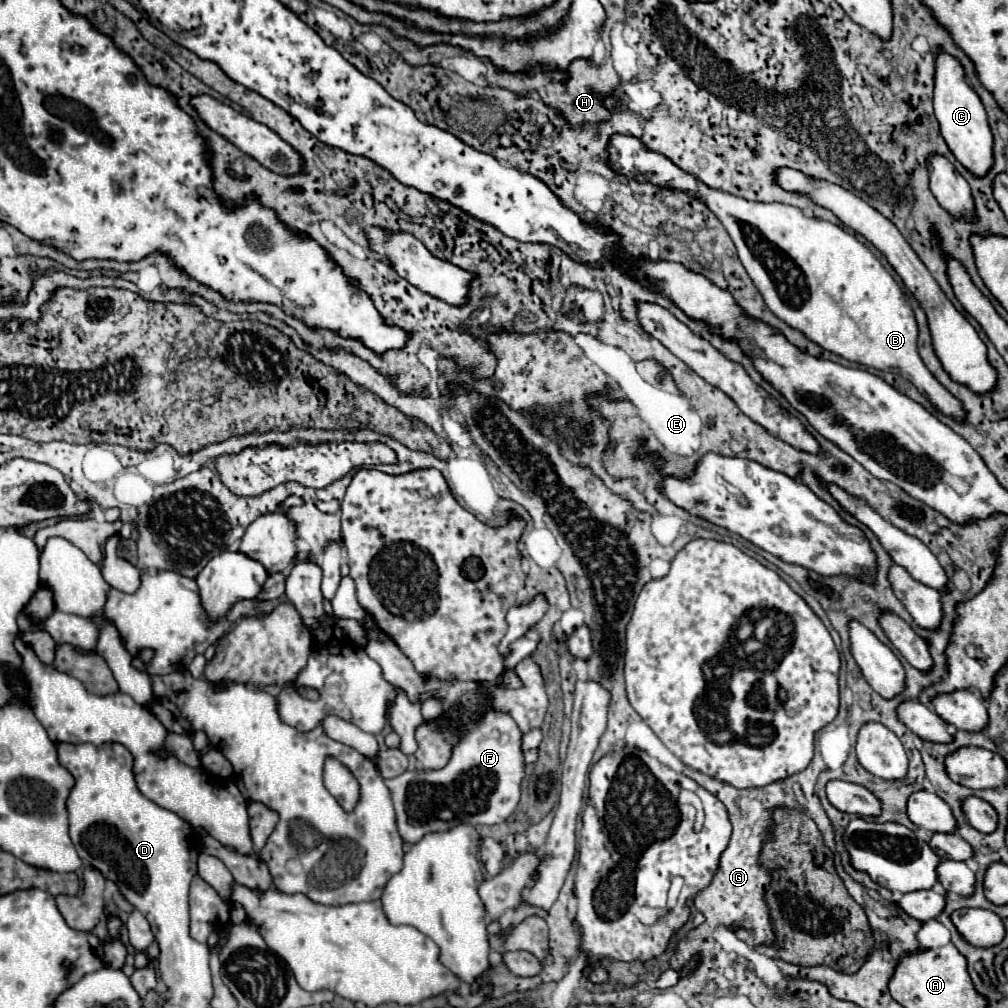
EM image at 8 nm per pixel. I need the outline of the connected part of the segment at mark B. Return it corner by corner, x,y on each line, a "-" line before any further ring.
629,135
611,137
609,153
615,173
701,197
725,225
745,271
779,319
831,353
909,379
941,413
961,417
961,403
939,385
919,357
917,321
899,283
853,233
807,217
791,205
755,203
709,189

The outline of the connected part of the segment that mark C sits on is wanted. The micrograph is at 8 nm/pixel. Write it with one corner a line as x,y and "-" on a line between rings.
939,51
935,59
935,117
941,127
941,135
957,161
961,161
975,177
983,177
991,165
993,165
993,135
987,123
987,113
985,107
979,99
979,95
967,85
965,81
965,71
961,63
945,53

